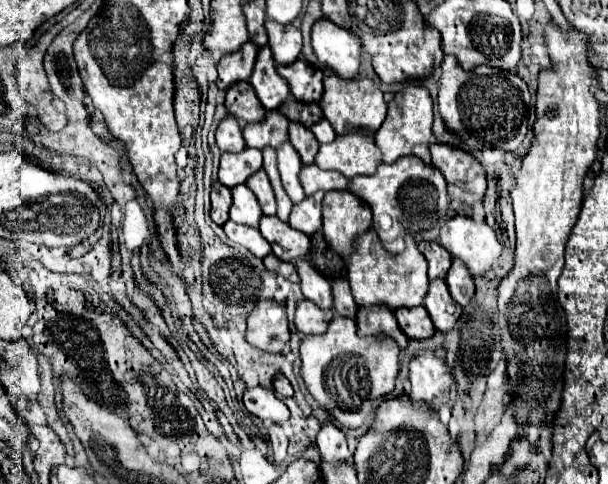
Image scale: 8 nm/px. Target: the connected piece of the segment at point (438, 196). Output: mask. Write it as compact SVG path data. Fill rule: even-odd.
M403 157L403 161L391 165L379 165L377 173L371 177L353 177L349 179L349 191L369 203L373 209L373 229L381 237L381 243L387 251L399 253L403 249L405 235L417 235L421 231L431 229L435 223L447 217L447 183L445 177L433 167L423 165L417 157ZM381 215L389 215L393 225L389 229L381 229Z

